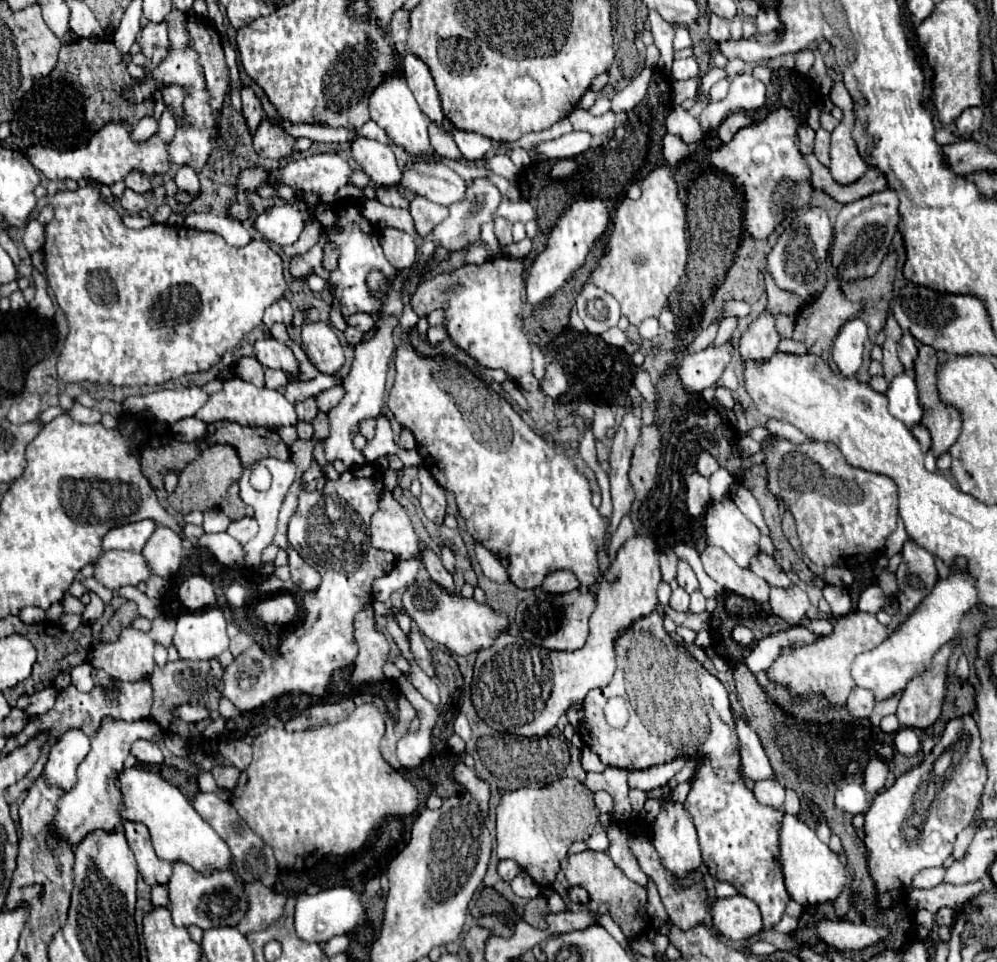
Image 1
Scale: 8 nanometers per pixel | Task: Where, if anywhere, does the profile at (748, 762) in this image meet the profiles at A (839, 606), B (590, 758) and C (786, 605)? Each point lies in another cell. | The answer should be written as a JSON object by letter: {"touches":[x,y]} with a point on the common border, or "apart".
{"A":"apart","B":"apart","C":"apart"}

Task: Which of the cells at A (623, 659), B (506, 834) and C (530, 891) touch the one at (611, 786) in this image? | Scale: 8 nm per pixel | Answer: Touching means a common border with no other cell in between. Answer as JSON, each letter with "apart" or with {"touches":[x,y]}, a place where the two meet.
{"A":{"touches":[618,767]},"B":{"touches":[588,788]},"C":"apart"}

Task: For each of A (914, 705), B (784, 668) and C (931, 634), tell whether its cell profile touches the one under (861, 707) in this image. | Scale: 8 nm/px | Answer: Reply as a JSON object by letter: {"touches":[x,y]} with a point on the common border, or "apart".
{"A":"apart","B":{"touches":[848,695]},"C":{"touches":[870,690]}}

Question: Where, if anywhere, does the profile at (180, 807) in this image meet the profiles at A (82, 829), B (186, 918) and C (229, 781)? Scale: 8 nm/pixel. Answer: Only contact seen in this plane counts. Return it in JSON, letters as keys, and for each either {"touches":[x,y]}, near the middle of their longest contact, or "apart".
{"A":{"touches":[119,792]},"B":{"touches":[199,870]},"C":"apart"}

